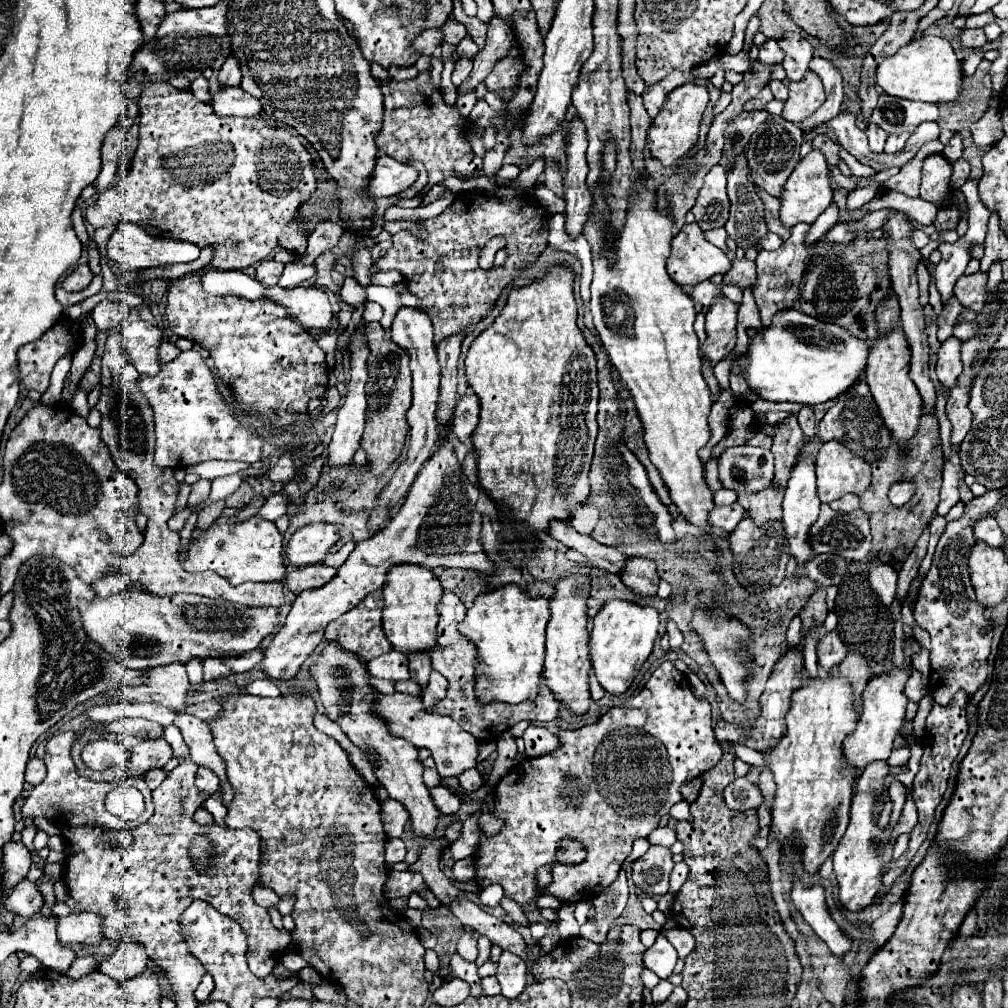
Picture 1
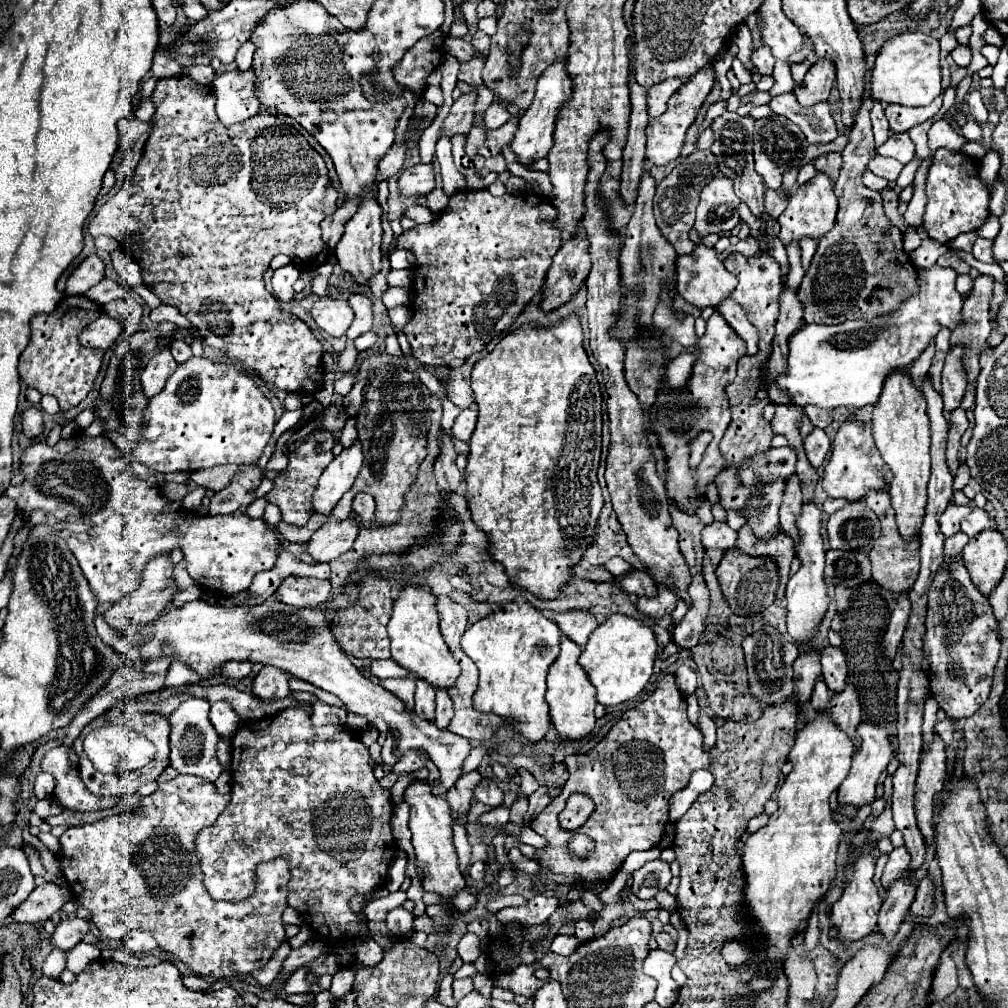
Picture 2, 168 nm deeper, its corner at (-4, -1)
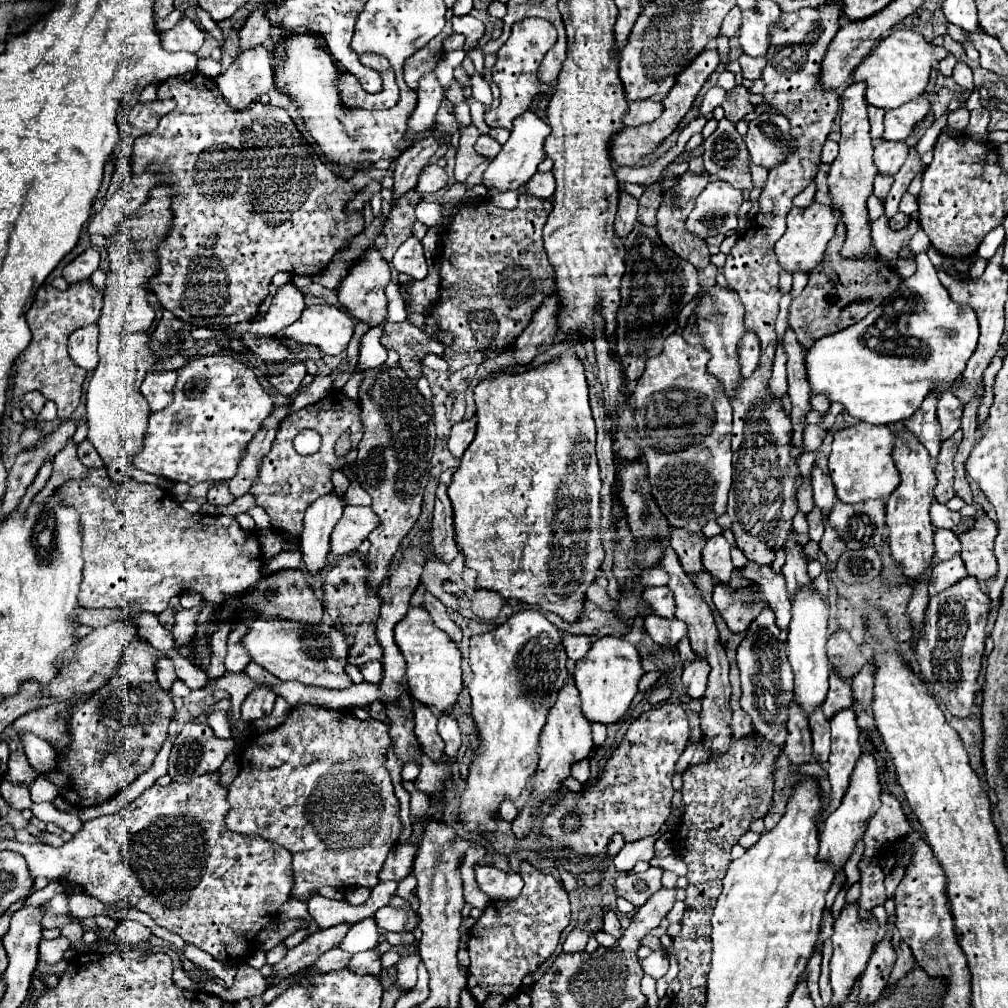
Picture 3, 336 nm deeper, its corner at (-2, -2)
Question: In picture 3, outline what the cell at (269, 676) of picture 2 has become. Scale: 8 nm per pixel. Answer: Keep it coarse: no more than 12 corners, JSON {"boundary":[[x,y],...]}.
{"boundary":[[256,686],[242,702],[242,720],[270,714],[276,694]]}

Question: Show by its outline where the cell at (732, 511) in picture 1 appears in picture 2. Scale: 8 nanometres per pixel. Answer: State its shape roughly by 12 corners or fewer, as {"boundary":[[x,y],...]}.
{"boundary":[[714,521],[702,531],[704,549],[728,551],[738,533]]}

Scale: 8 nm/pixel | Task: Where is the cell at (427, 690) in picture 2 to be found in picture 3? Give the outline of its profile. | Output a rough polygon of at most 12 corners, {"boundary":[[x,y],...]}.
{"boundary":[[428,706],[414,708],[414,734],[422,750],[442,758],[438,718]]}

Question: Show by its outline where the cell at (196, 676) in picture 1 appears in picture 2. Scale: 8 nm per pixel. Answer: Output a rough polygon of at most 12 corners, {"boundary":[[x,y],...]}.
{"boundary":[[192,697],[170,715],[170,767],[216,781],[220,735],[210,703]]}

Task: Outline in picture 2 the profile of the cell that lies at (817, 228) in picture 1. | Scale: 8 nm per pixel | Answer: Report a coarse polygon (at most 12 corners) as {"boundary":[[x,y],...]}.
{"boundary":[[800,241],[802,267],[806,271],[812,255],[816,253],[816,241]]}

